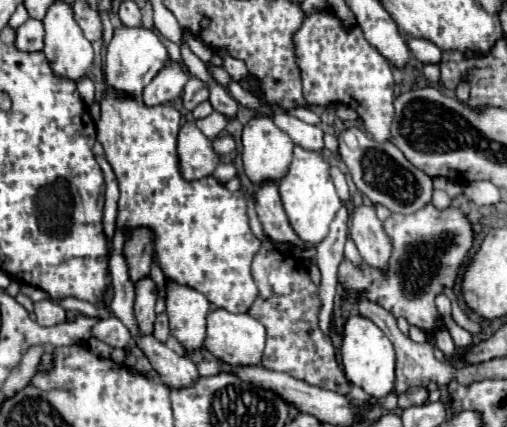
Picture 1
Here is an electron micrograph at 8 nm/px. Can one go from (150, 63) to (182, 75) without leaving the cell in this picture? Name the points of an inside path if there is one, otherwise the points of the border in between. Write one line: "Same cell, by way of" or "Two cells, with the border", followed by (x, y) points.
Two cells, with the border (141, 97), (144, 88), (148, 86), (154, 79), (154, 76), (164, 67), (167, 55)

